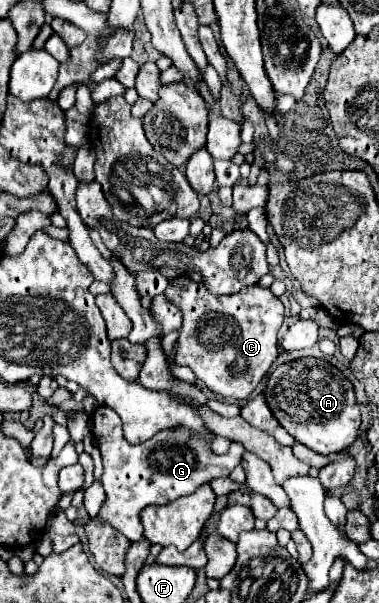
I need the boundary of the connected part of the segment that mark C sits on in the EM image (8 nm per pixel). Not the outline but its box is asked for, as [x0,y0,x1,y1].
[165,276,285,400]

